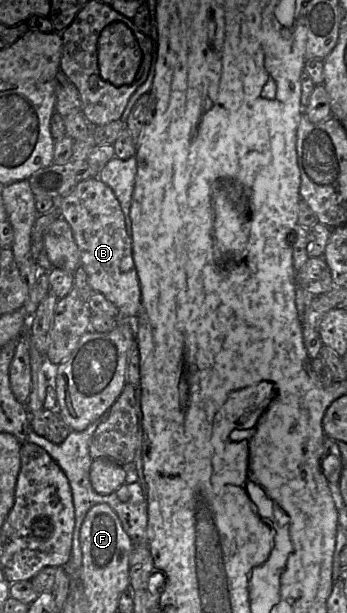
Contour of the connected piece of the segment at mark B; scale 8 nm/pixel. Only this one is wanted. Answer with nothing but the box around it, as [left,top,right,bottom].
[56,177,141,319]

